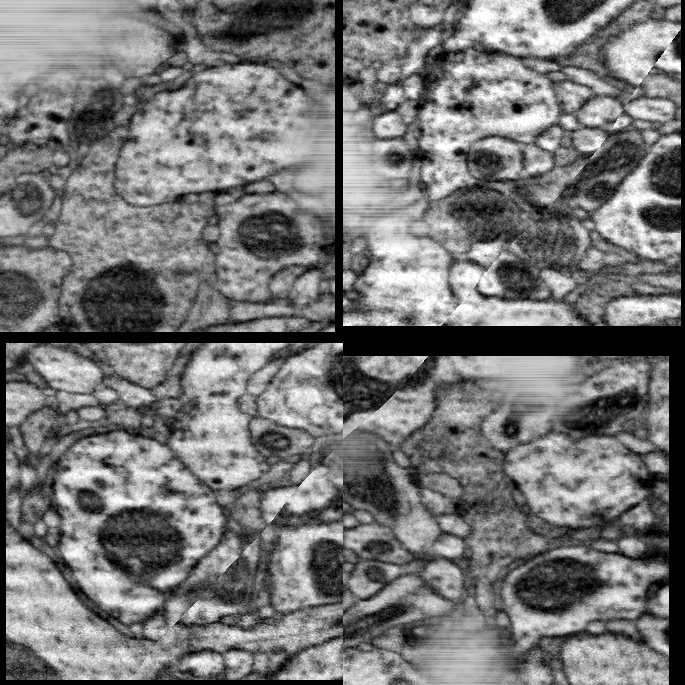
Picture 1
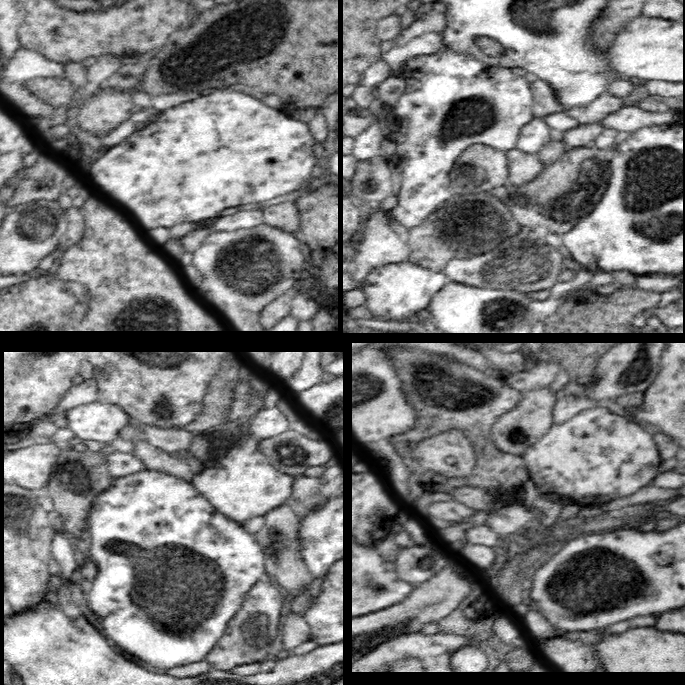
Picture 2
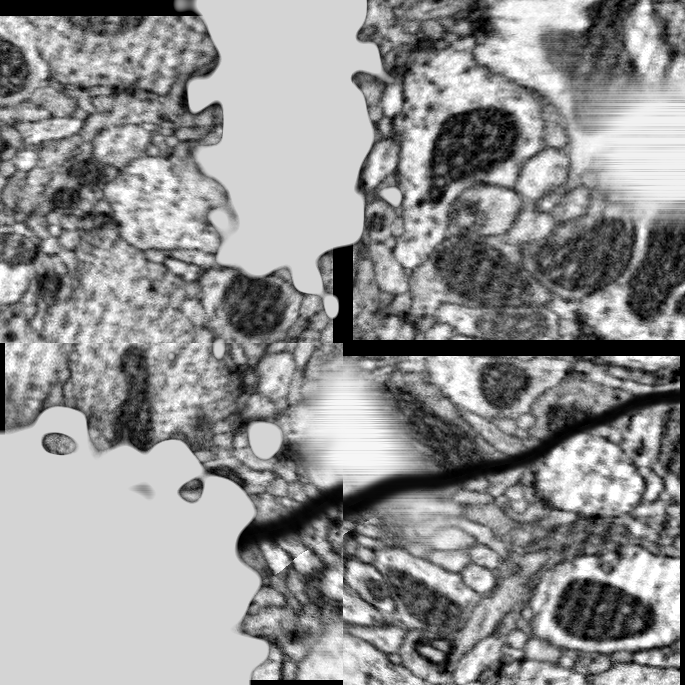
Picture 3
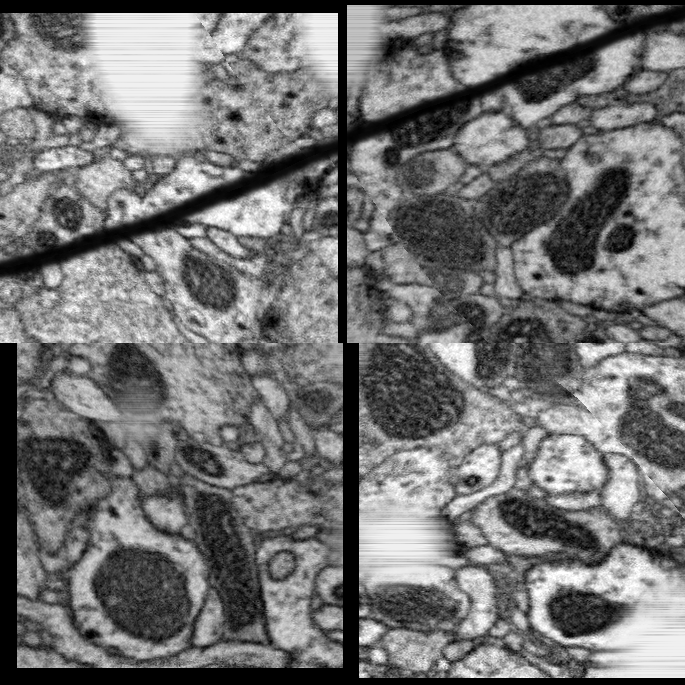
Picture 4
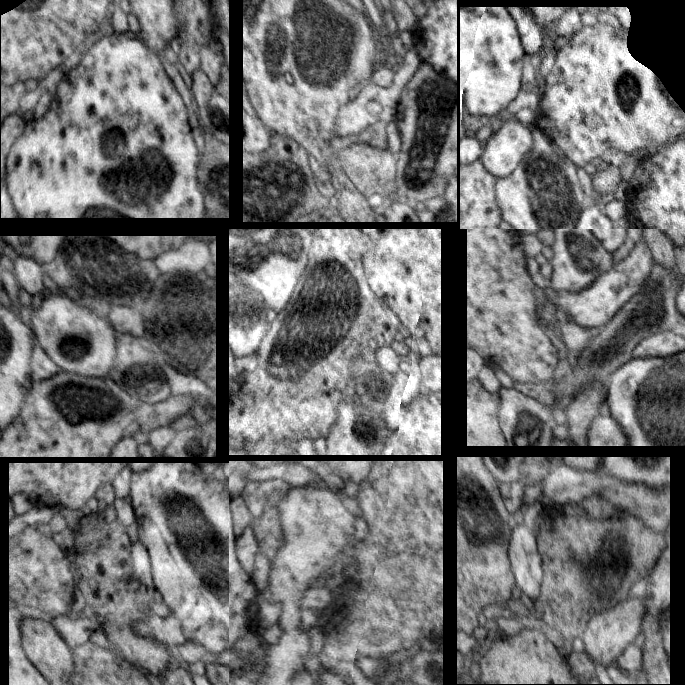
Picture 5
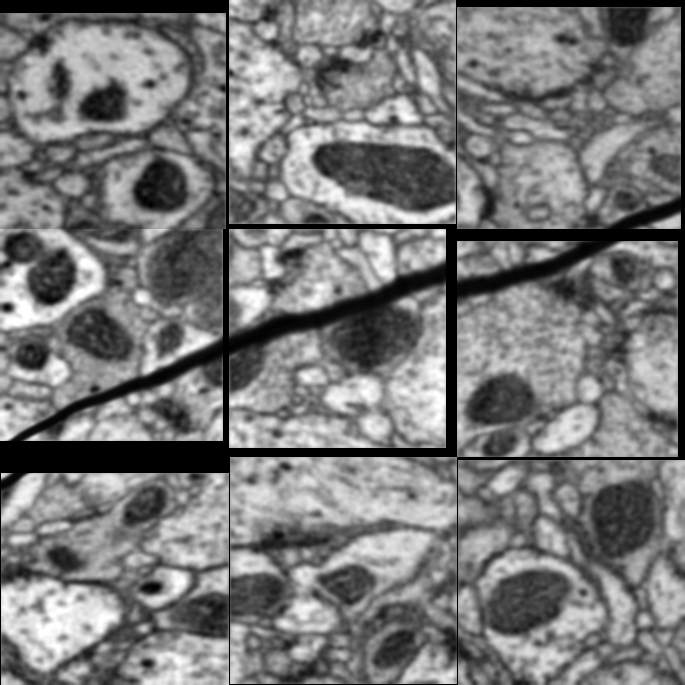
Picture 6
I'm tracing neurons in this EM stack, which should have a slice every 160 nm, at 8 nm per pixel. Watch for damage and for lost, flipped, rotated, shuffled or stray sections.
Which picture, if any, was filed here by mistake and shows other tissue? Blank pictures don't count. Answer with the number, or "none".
none

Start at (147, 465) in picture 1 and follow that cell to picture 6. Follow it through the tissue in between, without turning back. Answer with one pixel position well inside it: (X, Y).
(538, 609)

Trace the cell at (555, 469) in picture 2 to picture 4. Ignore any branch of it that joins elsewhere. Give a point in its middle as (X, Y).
(565, 464)

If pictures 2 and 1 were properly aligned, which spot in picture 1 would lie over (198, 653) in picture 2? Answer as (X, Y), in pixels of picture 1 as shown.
(154, 613)

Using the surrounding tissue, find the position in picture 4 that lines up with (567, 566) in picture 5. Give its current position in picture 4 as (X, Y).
(71, 447)

